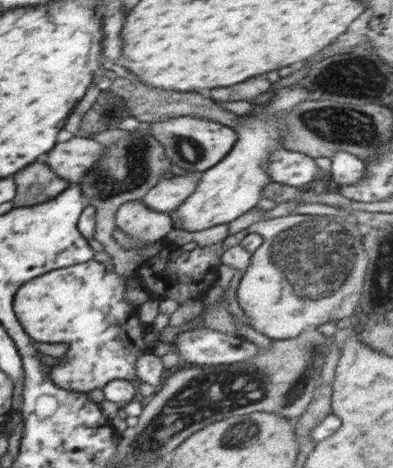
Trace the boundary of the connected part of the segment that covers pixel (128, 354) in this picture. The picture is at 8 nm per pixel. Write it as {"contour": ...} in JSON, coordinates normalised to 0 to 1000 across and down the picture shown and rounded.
{"contour":[[[234,553],[188,568],[130,577],[84,594],[76,603],[64,603],[36,635],[36,667],[56,688],[66,718],[76,718],[89,731],[173,737],[168,756],[145,767],[148,778],[127,784],[122,797],[137,821],[163,833],[229,840],[242,831],[262,833],[277,814],[295,810],[346,816],[349,765],[387,754],[394,746],[387,741],[387,750],[377,748],[366,733],[366,722],[387,705],[384,694],[356,690],[344,673],[341,654],[318,637],[326,594],[275,579],[267,566],[270,562]]]}

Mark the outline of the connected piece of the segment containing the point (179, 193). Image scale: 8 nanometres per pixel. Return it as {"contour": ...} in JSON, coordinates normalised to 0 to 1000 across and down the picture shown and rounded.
{"contour":[[[478,365],[473,374],[412,380],[356,427],[387,449],[430,453],[458,440],[496,406],[517,368]]]}

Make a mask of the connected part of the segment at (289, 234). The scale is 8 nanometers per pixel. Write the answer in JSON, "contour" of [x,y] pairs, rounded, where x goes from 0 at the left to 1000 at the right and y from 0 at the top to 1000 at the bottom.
{"contour":[[[743,457],[649,474],[631,498],[667,504],[669,519],[649,534],[601,615],[601,641],[626,675],[626,692],[684,724],[758,720],[784,701],[804,701],[835,682],[885,679],[913,662],[936,547],[924,532],[924,500],[901,470],[850,459]]]}

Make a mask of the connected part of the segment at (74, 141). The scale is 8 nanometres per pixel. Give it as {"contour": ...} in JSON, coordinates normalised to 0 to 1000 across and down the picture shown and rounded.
{"contour":[[[193,291],[142,308],[137,321],[117,333],[117,350],[178,393],[198,391],[211,387],[216,368],[257,344],[262,329],[267,312],[244,297]]]}

